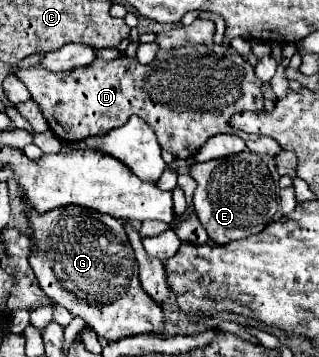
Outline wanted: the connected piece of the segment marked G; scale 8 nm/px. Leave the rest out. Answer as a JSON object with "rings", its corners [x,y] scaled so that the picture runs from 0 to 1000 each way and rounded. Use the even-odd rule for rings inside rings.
{"rings":[[[69,552],[75,585],[94,625],[94,669],[107,681],[107,709],[94,720],[100,759],[132,804],[132,815],[182,854],[207,860],[232,888],[270,899],[313,944],[339,955],[370,955],[382,944],[439,933],[502,933],[514,916],[514,882],[502,854],[445,810],[433,782],[433,737],[420,703],[401,681],[389,625],[351,602],[326,602],[251,574],[201,574],[144,597],[119,597],[88,557]]]}

